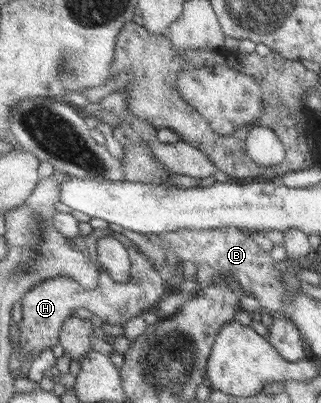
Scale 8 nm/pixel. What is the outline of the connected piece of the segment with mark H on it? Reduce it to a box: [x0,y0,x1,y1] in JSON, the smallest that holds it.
[19,226,166,361]

